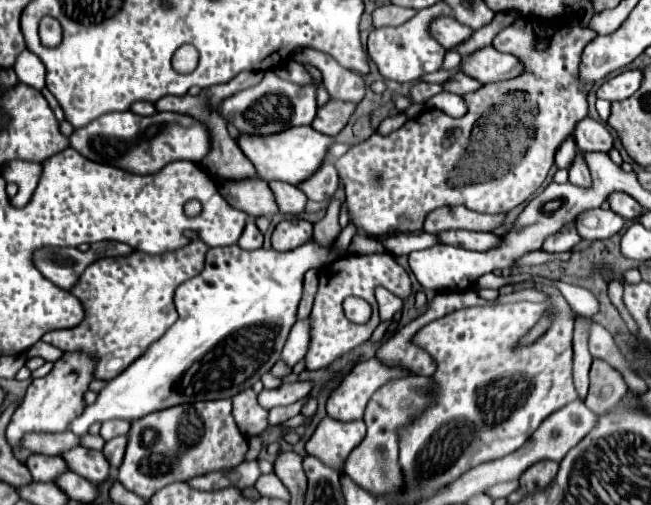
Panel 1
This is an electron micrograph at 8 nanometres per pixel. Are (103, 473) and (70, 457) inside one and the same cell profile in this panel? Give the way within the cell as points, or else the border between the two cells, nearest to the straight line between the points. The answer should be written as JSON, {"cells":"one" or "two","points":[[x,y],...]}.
{"cells":"one","points":[[96,476],[90,464]]}

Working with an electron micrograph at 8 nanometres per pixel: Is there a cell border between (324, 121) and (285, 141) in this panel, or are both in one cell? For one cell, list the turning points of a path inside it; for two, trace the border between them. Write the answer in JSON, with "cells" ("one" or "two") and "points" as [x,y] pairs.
{"cells":"two","points":[[311,126],[313,127],[313,129],[315,129],[315,131],[319,131],[319,133],[322,133],[323,135],[334,138]]}

